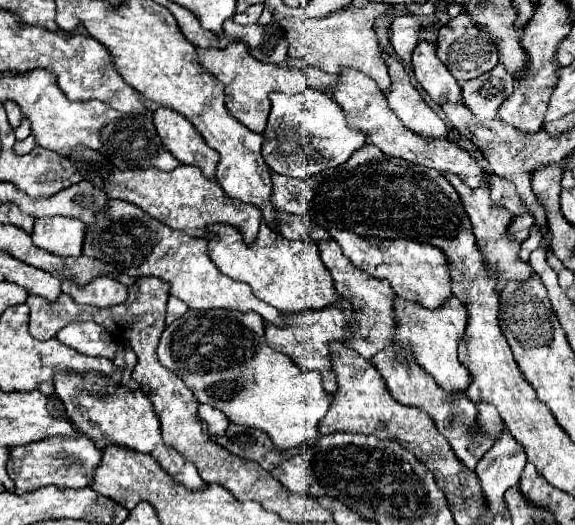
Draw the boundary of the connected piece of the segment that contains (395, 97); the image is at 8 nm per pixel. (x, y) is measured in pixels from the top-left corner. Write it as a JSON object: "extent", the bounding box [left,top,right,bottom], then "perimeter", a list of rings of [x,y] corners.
{"extent":[384,57,446,139],"perimeter":[[[384,57],[390,75],[390,91],[386,93],[390,109],[400,117],[400,121],[418,135],[424,137],[444,137],[446,139],[446,125],[444,121],[426,105],[418,89],[412,85],[410,75],[406,73],[404,65],[396,57]]]}

